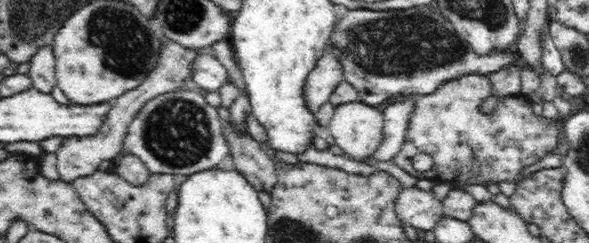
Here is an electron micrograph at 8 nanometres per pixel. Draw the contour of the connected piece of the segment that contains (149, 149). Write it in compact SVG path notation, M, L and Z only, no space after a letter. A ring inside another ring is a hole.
M176 89L148 100L132 118L125 138L125 154L137 156L152 174L191 176L215 169L231 149L224 136L219 112L205 97Z

